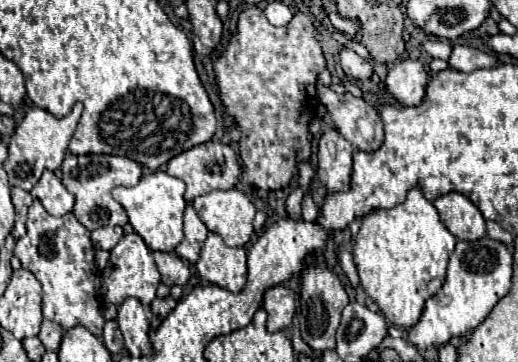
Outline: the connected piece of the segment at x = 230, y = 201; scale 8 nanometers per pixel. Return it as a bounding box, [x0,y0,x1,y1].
[193,190,257,246]

